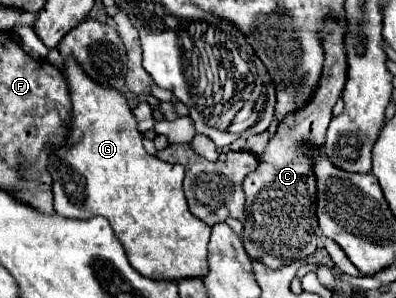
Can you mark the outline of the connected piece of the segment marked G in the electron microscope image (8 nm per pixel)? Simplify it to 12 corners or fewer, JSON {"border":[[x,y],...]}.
{"border":[[65,60],[55,212],[105,216],[151,280],[207,274],[183,166],[119,90]]}

